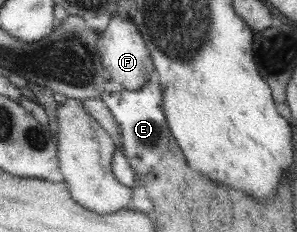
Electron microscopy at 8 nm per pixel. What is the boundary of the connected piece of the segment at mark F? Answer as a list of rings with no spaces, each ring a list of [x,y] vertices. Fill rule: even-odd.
[[[111,16],[109,26],[104,30],[97,32],[96,52],[101,57],[102,68],[108,78],[108,82],[115,88],[125,90],[141,89],[145,85],[152,73],[152,66],[149,52],[143,44],[141,34],[137,32],[137,26],[129,20],[121,20],[117,16]]]

